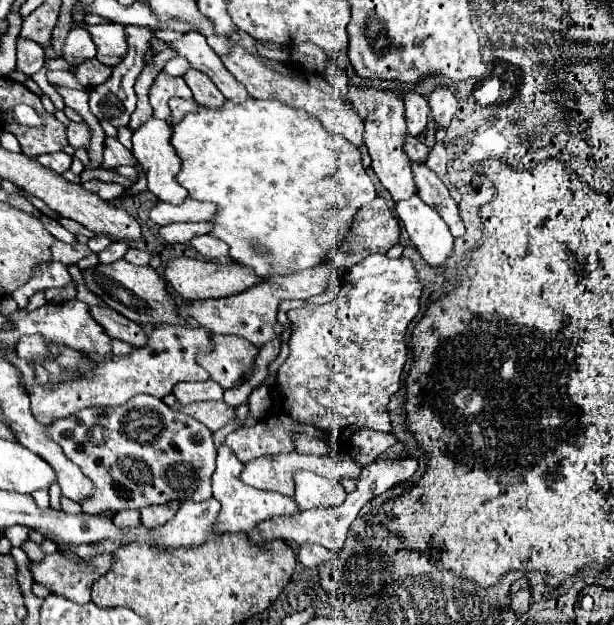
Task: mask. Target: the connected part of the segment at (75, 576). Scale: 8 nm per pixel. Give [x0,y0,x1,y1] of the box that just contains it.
[30,552,112,604]

